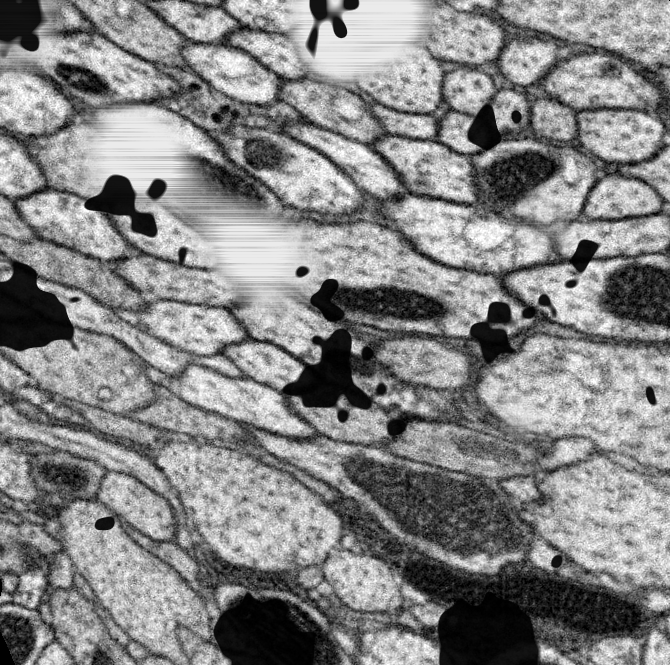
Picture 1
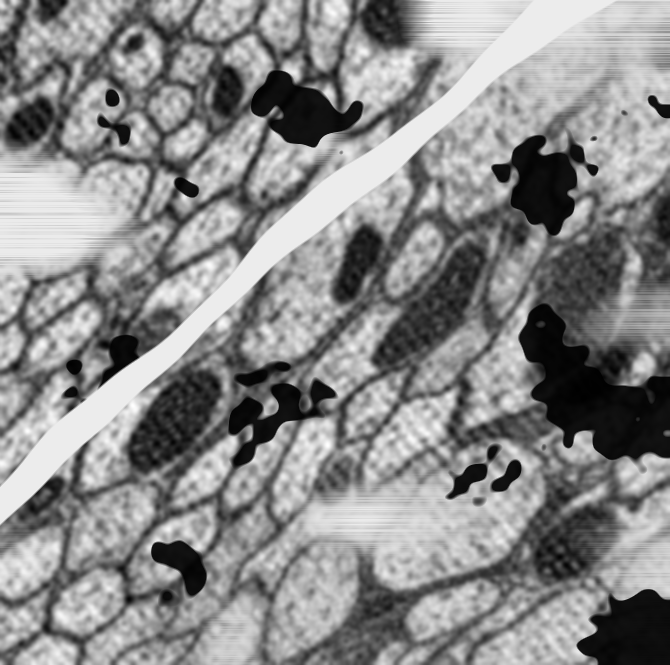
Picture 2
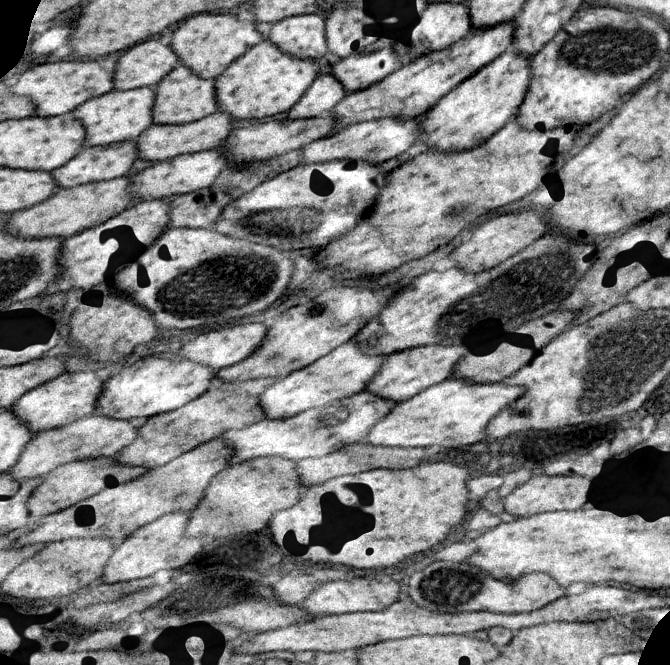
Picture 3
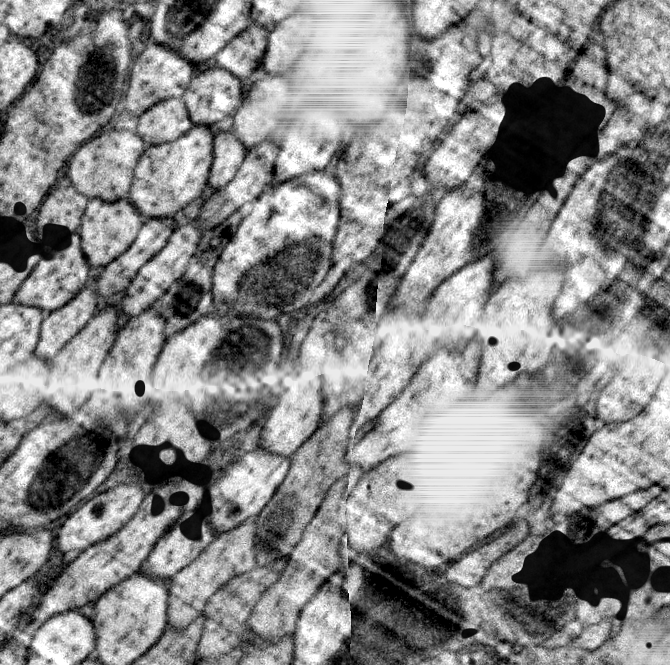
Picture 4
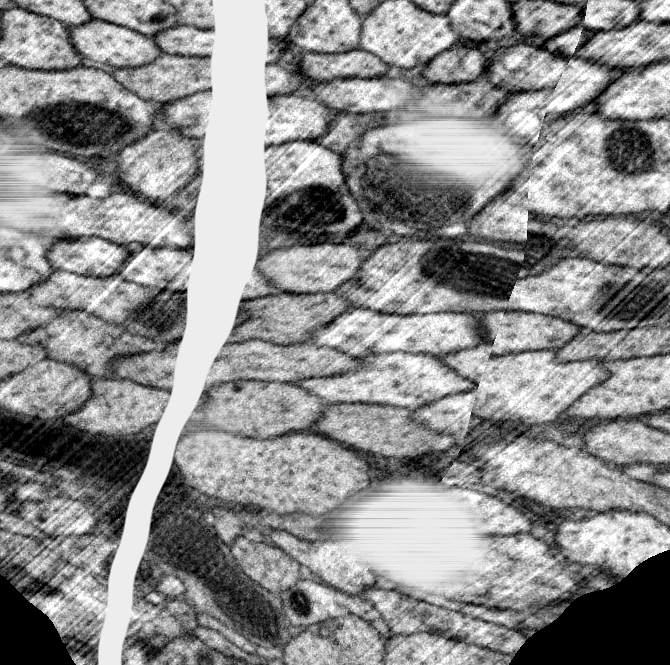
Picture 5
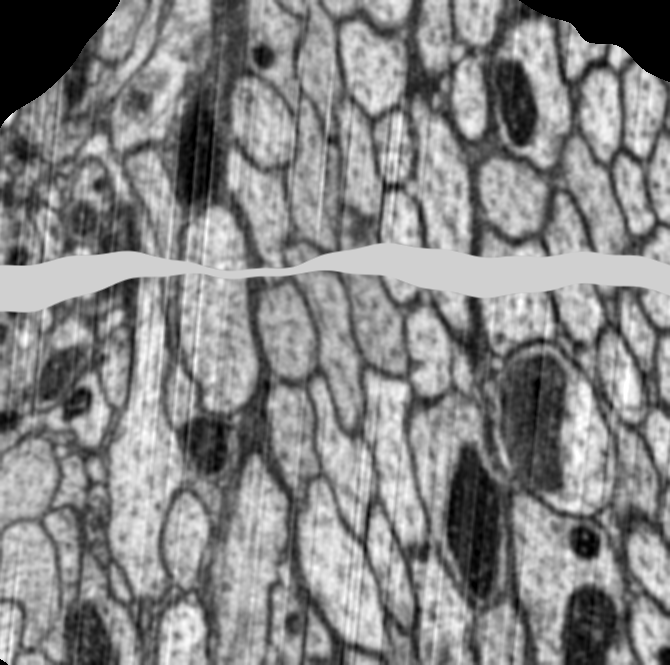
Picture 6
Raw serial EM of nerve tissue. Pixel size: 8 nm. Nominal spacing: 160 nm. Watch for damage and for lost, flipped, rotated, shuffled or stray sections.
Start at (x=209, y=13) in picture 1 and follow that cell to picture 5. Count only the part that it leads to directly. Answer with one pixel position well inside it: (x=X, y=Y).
(x=178, y=40)

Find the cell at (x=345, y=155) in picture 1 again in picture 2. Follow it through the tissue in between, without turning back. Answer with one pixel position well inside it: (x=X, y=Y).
(x=218, y=221)

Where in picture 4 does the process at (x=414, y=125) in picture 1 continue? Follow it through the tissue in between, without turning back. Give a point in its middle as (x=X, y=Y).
(x=227, y=154)

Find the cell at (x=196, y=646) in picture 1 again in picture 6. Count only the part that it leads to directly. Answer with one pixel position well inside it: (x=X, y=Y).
(x=26, y=574)

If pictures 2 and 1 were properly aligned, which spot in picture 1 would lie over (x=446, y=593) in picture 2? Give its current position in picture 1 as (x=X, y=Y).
(x=160, y=507)

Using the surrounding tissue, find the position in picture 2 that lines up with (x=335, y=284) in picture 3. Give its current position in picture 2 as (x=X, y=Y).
(x=296, y=335)

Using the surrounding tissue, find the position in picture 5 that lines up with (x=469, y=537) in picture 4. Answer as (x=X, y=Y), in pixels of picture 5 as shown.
(x=241, y=499)

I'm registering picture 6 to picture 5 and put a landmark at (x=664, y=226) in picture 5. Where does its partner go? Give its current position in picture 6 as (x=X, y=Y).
(x=511, y=648)

